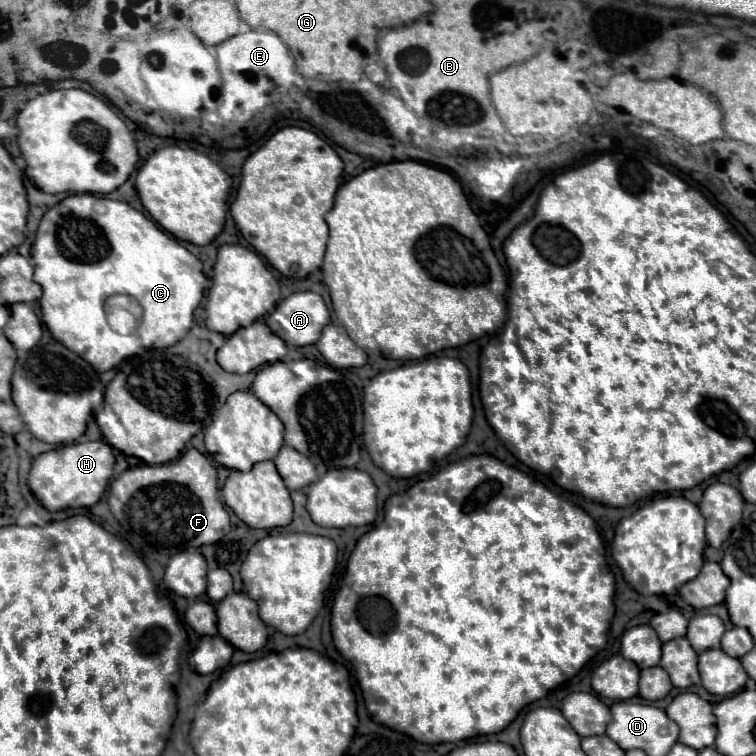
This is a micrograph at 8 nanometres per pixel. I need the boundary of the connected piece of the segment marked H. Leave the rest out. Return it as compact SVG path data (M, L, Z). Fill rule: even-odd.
M86 441L59 446L38 455L32 461L28 485L34 497L48 511L60 511L66 507L92 507L102 499L113 476L114 464L112 447L104 441Z

